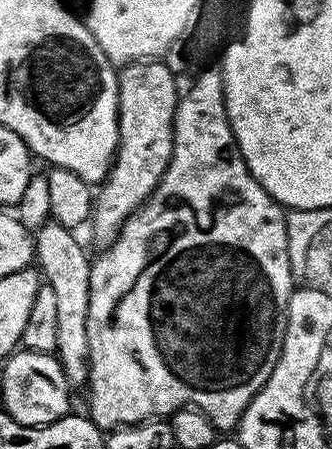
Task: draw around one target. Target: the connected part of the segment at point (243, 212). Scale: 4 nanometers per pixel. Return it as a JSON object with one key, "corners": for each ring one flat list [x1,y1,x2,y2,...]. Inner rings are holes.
{"corners":[[206,68,194,81,190,91,179,100,174,117,172,159,154,189,154,194,135,211,110,245,90,263,90,302,88,303,88,347,90,348,90,410,88,416,99,429,113,431,123,425,141,425,144,421,166,419,178,409,193,407,211,421,215,429,233,430,244,415,248,403,268,383,282,354,282,344,288,324,288,313,278,305,289,306,296,288,296,278,290,272,286,213,277,199,268,195,246,166,238,146,232,123,228,119,226,95,223,91,221,68]]}

